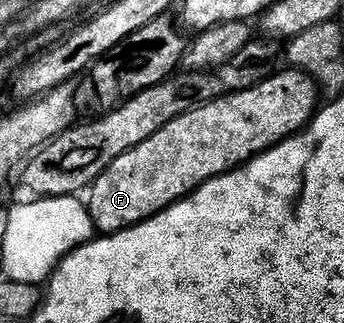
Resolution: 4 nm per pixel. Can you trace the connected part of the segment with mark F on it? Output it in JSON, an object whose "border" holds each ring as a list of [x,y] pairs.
{"border":[[[287,67],[281,73],[269,72],[254,85],[247,85],[245,89],[233,89],[221,92],[219,95],[201,100],[201,105],[185,108],[174,119],[170,119],[162,127],[154,131],[142,143],[122,151],[118,159],[111,161],[101,173],[92,180],[86,190],[86,208],[93,226],[101,234],[114,233],[117,229],[127,229],[129,225],[136,225],[153,217],[161,209],[165,209],[172,202],[187,197],[192,190],[198,188],[204,181],[216,177],[227,169],[235,169],[243,165],[257,153],[262,153],[276,145],[285,137],[300,132],[312,119],[318,108],[316,93],[318,86],[303,69]]]}

